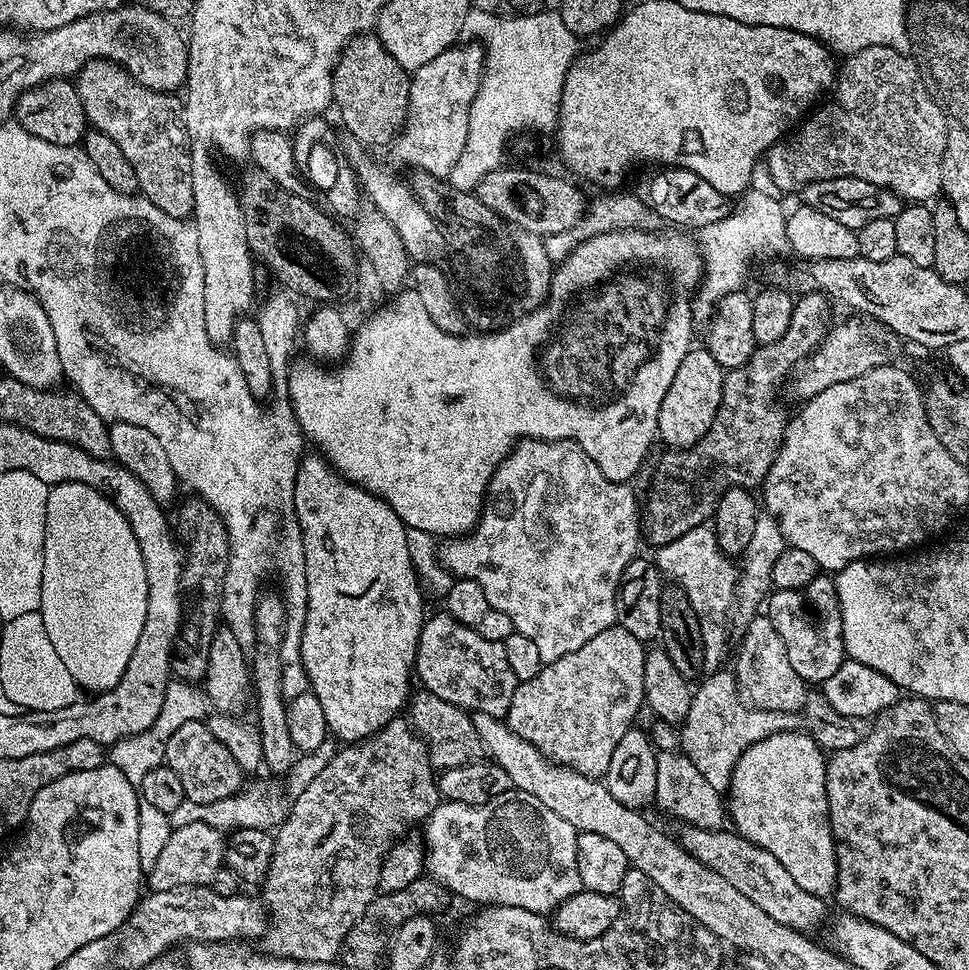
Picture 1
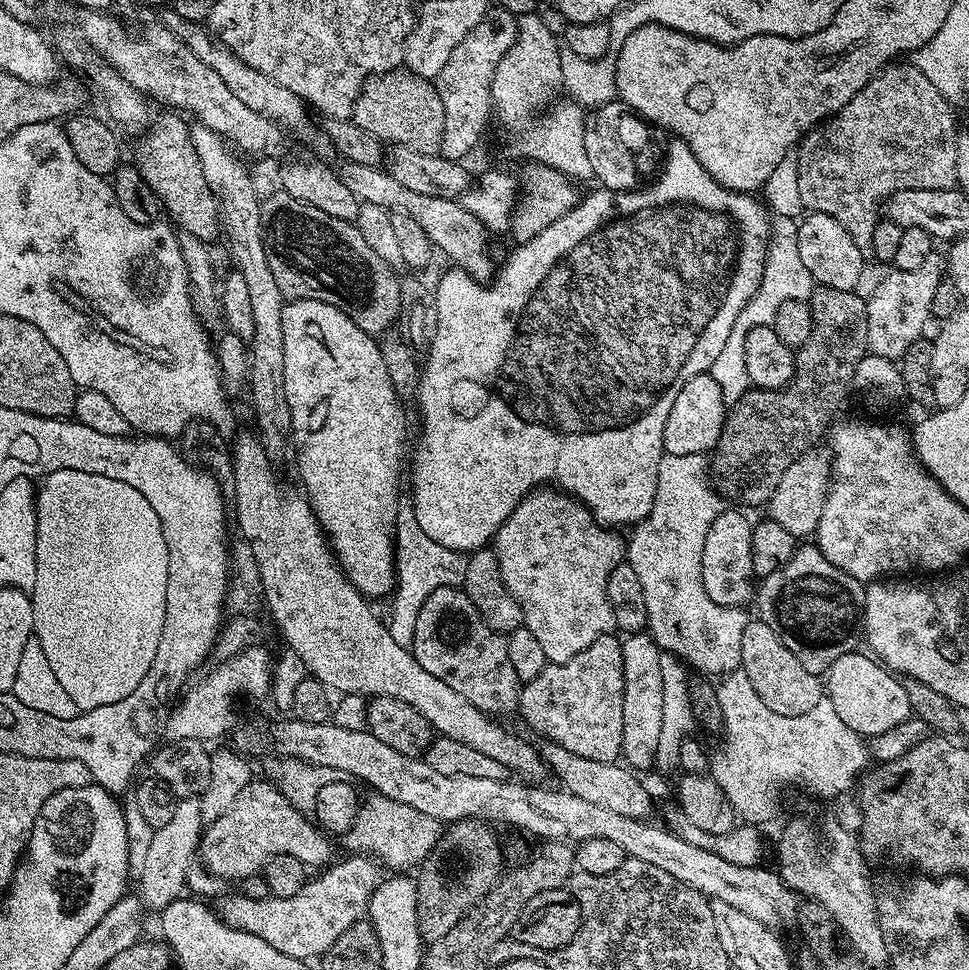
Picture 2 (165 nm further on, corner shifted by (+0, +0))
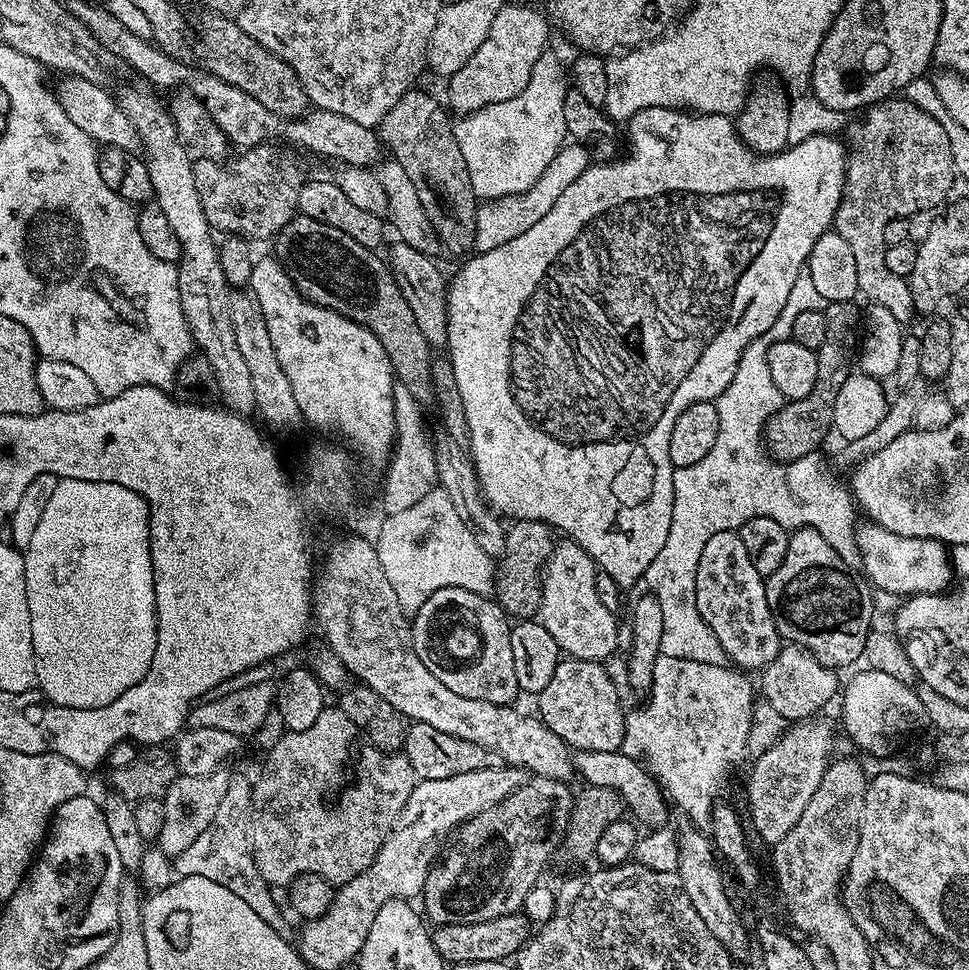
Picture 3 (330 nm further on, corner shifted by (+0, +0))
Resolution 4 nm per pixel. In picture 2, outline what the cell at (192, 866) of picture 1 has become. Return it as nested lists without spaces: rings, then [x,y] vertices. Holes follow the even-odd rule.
[[[253,778],[242,790],[242,794],[234,798],[234,806],[230,806],[226,814],[205,827],[204,835],[200,837],[198,860],[212,875],[219,876],[225,882],[239,882],[248,876],[263,873],[270,858],[278,854],[290,854],[290,858],[298,858],[298,862],[302,862],[309,869],[320,870],[331,865],[334,860],[332,844],[323,835],[325,833],[307,815],[299,812],[287,801],[271,779]]]

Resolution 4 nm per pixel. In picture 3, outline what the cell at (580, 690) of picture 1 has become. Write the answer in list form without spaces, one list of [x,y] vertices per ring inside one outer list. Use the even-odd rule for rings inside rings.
[[[561,658],[558,670],[550,678],[546,690],[542,690],[535,697],[536,704],[540,707],[539,719],[543,720],[569,749],[576,752],[619,752],[623,746],[624,721],[626,708],[620,705],[620,692],[612,681],[610,673],[604,669],[605,665],[598,660],[574,660]]]

